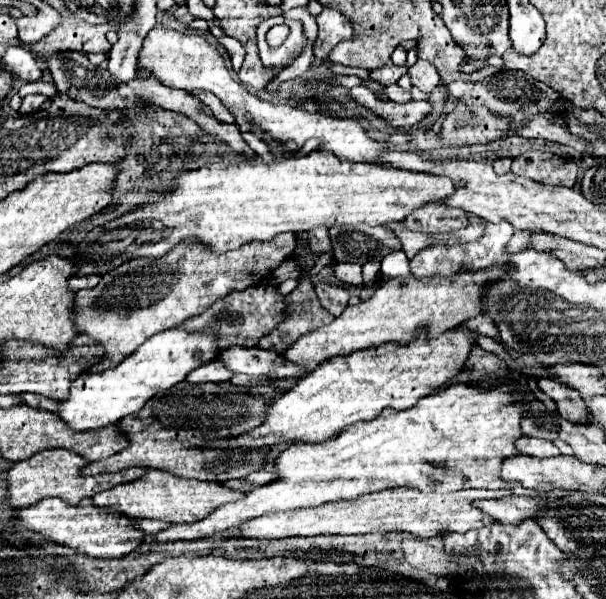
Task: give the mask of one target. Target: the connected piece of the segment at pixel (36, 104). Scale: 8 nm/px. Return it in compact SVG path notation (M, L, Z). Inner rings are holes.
M27 95L25 99L23 99L23 103L21 103L21 107L19 107L19 115L27 115L27 113L33 113L33 111L37 111L37 109L41 109L43 107L43 103L45 103L45 95Z

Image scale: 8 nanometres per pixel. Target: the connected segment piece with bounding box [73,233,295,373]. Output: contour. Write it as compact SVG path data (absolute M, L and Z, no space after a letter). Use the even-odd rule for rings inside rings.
M281 233L267 243L253 241L241 249L217 255L187 243L159 259L141 257L115 267L111 273L101 277L97 287L77 291L73 301L77 331L99 341L99 345L105 349L103 359L93 363L89 373L99 373L119 365L149 337L207 311L217 299L231 291L243 291L251 285L257 285L291 255L293 247L295 233Z

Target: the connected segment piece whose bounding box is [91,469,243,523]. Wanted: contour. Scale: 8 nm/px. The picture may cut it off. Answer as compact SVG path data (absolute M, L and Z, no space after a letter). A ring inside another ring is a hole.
M149 469L139 477L139 481L121 483L113 489L107 489L103 493L97 493L91 501L99 505L99 509L115 509L117 513L123 513L127 517L147 517L147 519L161 519L167 523L193 523L211 513L211 509L241 499L241 491L231 491L223 487L221 483L213 481L197 481L197 479L181 479L173 477L171 473L153 471Z

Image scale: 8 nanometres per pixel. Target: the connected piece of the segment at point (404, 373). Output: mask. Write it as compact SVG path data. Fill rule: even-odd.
M447 331L431 341L419 333L409 345L387 343L347 357L331 357L303 381L297 381L291 391L271 399L265 421L253 431L239 435L235 445L257 449L279 443L325 443L355 423L373 421L383 409L409 409L463 369L473 343L475 337L467 331Z

